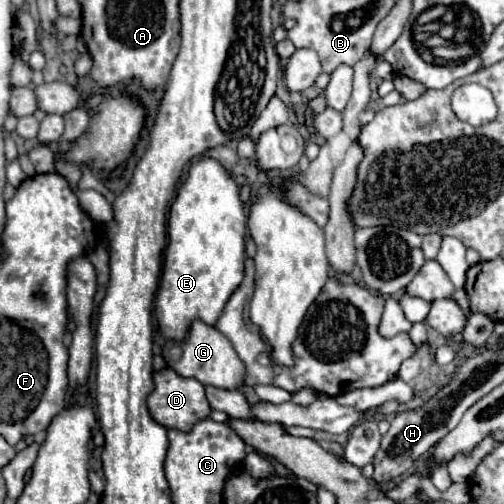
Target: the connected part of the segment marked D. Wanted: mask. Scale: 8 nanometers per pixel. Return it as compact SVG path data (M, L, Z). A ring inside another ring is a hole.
M166 368L160 374L154 374L154 382L156 382L156 388L150 394L148 410L158 424L162 424L166 428L176 428L176 430L188 432L188 430L192 430L192 426L196 422L206 420L210 416L212 408L208 406L204 386L196 378L182 378L172 368Z

